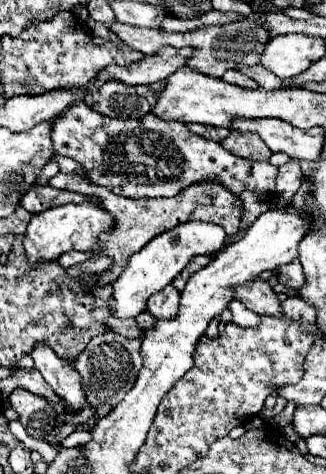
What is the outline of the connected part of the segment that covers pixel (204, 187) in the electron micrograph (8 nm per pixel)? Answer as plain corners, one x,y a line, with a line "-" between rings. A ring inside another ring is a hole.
59,172
57,176
53,176
49,180
51,186
61,188
61,190
73,190
79,192
83,196
97,196
103,204
105,210
109,210
109,214
113,214
113,218
117,220
113,232
109,236
101,236
101,252
105,256
111,256
115,266
107,272
103,272
103,276
99,278
99,284
109,284
113,280
117,280
117,276
121,276
121,272
125,270
129,258
139,252
147,242
151,242
157,234
163,234
171,228
175,228
181,222
187,220
205,220
205,222
213,222
225,228
227,236
237,236
239,234
239,224
241,224
241,216
243,216
243,208
241,208
241,200
239,196
233,196
231,192
227,192
219,182
205,182
205,184
195,184
185,188
181,194
177,194
175,198
123,198
117,196
113,192
109,192
107,188
101,188
97,184
93,184
87,178
81,176
69,176

